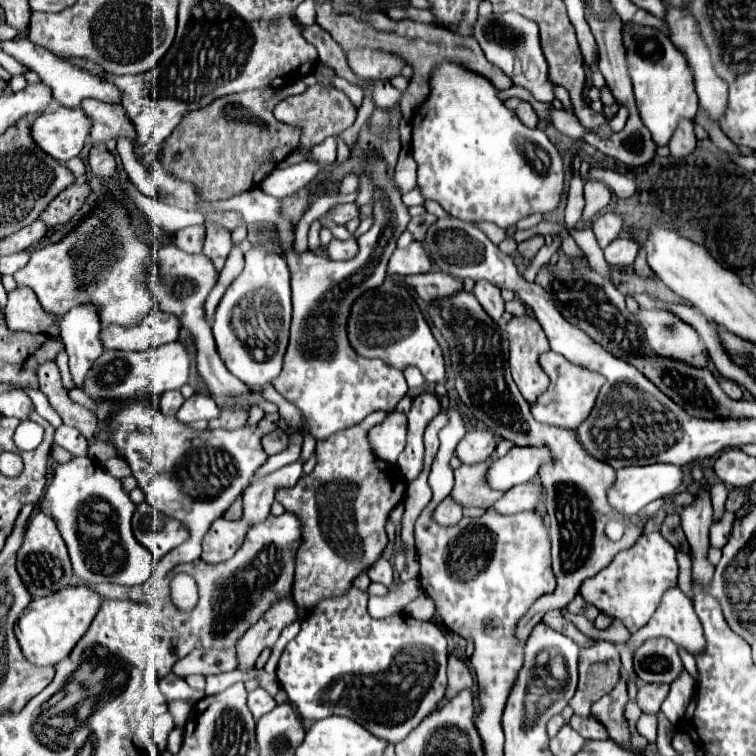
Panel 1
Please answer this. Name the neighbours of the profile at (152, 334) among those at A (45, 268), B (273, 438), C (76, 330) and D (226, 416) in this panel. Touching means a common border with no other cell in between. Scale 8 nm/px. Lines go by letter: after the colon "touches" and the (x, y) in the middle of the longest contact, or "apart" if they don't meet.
A: touches (131, 324)
B: apart
C: touches (100, 339)
D: apart

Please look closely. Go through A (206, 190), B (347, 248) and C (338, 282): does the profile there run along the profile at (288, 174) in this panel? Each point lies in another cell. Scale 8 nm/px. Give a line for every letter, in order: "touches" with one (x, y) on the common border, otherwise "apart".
A: touches (265, 176)
B: apart
C: touches (267, 194)

